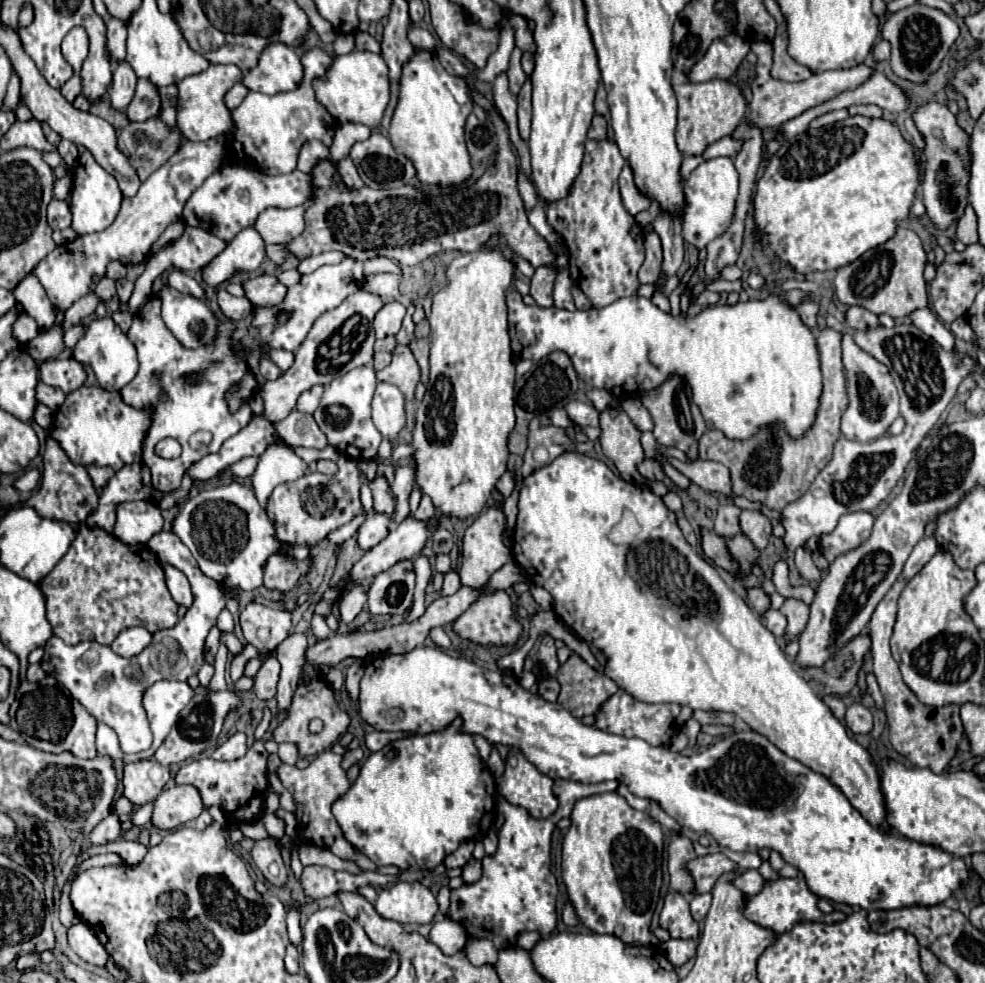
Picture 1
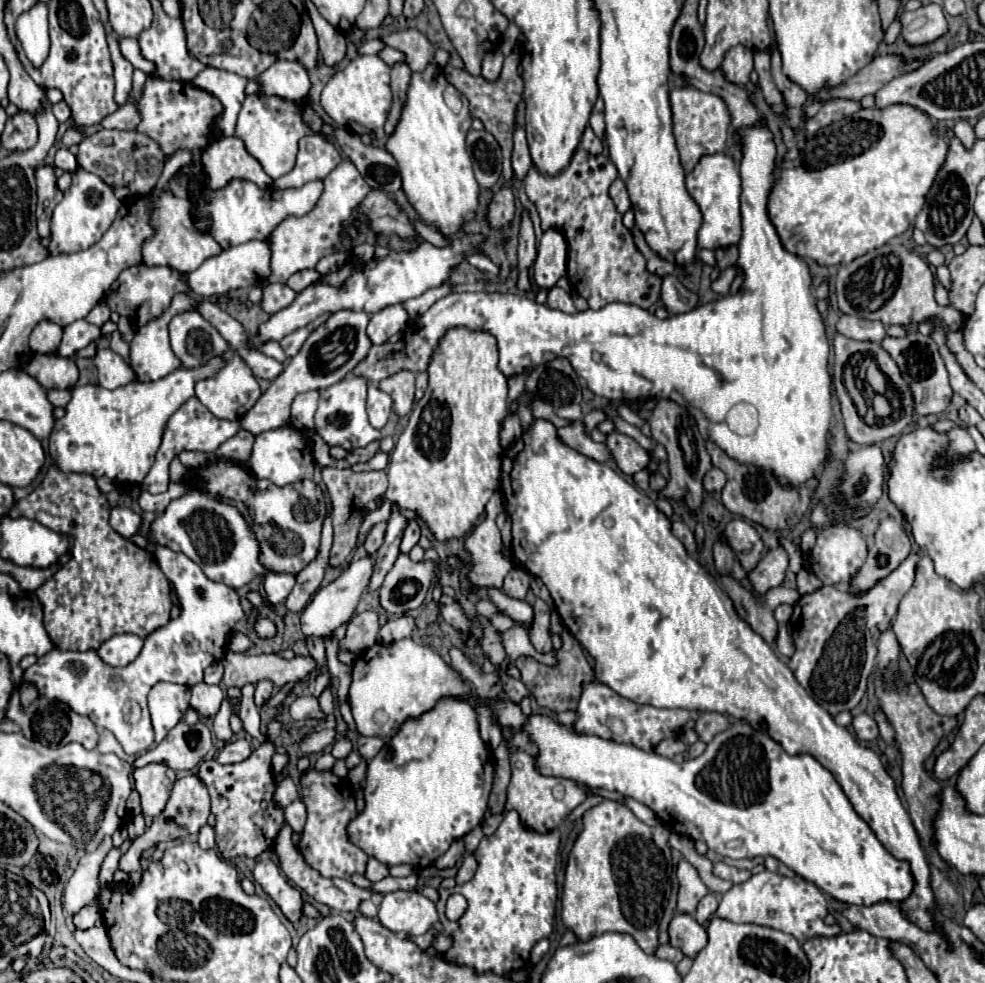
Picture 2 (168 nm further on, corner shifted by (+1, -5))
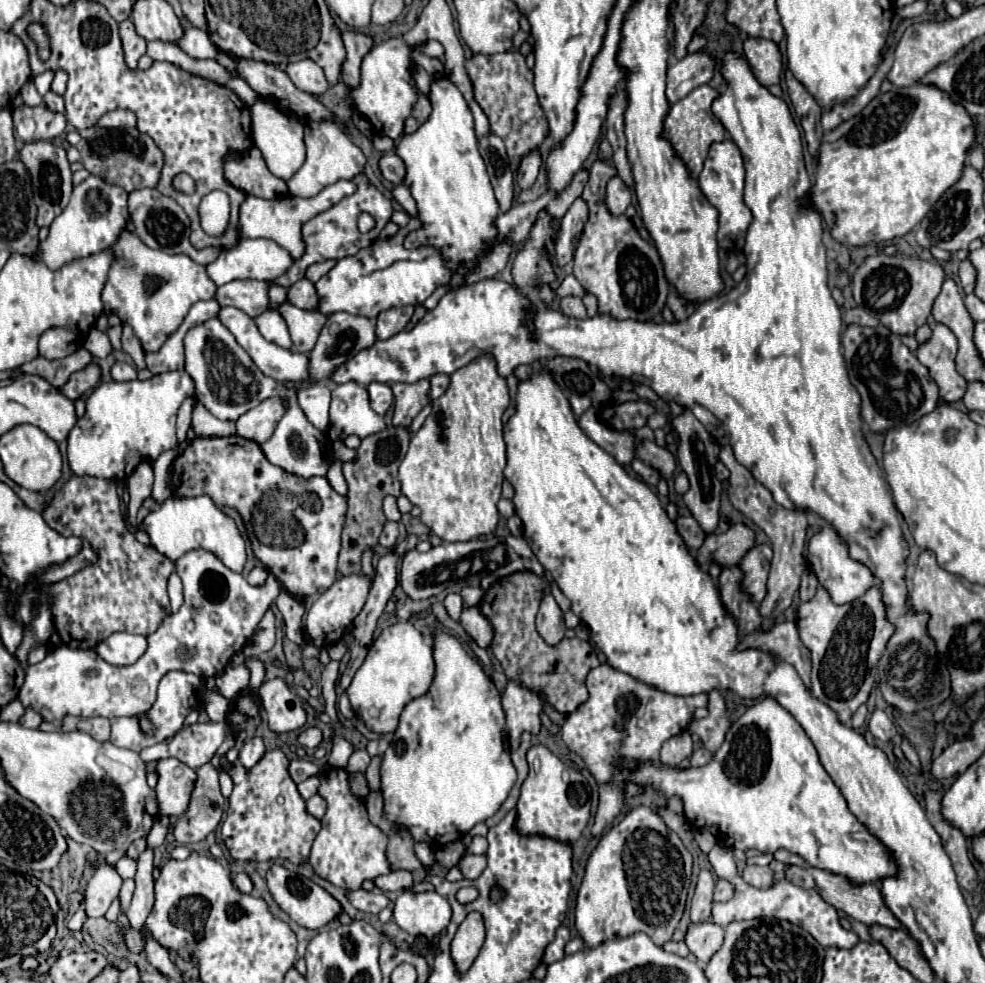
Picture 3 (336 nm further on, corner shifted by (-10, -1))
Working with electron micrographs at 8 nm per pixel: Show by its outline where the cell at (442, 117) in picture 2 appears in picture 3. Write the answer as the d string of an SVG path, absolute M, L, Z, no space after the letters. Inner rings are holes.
M443 75L439 79L431 81L431 89L429 89L429 101L431 101L431 115L425 123L419 125L419 129L411 135L403 135L395 147L395 153L405 161L407 165L407 177L403 181L403 185L411 191L413 199L417 201L417 209L419 209L419 219L423 221L423 229L413 231L407 235L407 249L411 247L421 247L421 245L433 245L439 247L447 259L447 267L451 267L455 271L451 285L459 287L463 283L463 275L475 265L477 257L481 255L481 251L495 239L497 231L493 227L493 221L497 217L499 205L495 201L487 171L485 171L485 163L483 157L479 155L477 149L477 135L475 135L475 127L473 127L473 113L471 107L467 105L463 93L453 85L453 81Z

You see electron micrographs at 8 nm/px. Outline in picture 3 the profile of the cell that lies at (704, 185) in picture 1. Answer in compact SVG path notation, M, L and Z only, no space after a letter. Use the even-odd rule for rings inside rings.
M725 139L721 143L713 143L709 149L709 157L705 159L705 167L699 175L699 187L707 201L719 211L719 231L717 231L717 241L719 247L723 249L741 249L743 247L743 231L747 233L747 227L751 223L751 211L743 203L743 187L745 187L745 167L743 167L743 157L739 147L731 141Z

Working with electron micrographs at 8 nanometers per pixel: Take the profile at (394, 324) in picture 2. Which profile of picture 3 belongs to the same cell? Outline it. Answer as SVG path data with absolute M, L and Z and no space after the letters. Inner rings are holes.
M403 305L403 307L395 307L395 309L387 309L387 311L379 313L377 325L375 325L377 339L389 339L395 333L403 331L405 325L409 323L411 315L413 315L411 305Z

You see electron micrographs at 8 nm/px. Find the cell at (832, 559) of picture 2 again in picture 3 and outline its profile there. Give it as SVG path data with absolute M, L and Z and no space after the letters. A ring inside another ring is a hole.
M823 525L823 529L819 533L815 533L811 539L809 539L809 545L807 545L807 561L809 561L809 567L813 569L813 573L817 575L819 579L819 585L823 585L831 599L837 603L837 605L843 605L843 603L851 603L855 601L857 597L861 597L871 585L873 585L873 573L867 565L855 561L849 557L849 549L847 549L847 543L839 537L837 529L833 525Z

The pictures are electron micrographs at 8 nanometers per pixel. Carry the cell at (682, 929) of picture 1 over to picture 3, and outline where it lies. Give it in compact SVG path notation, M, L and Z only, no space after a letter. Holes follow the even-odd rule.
M713 921L691 923L687 929L685 943L701 963L707 963L723 943L723 929Z

